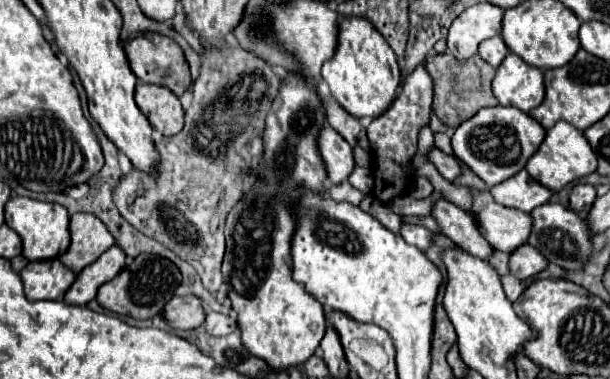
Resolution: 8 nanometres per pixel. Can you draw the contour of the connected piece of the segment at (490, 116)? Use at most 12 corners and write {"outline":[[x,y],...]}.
{"outline":[[511,106],[481,108],[451,136],[489,188],[521,172],[545,128]]}

